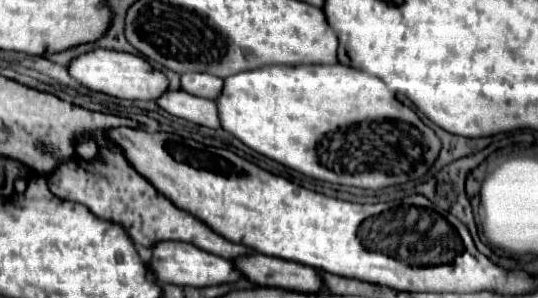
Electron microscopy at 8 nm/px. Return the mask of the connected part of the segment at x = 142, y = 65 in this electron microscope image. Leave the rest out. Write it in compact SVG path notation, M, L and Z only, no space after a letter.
M93 48L73 58L67 66L67 72L71 78L87 86L89 90L125 100L155 100L159 94L163 94L163 90L167 90L167 78L159 70L155 70L143 56L109 48Z

